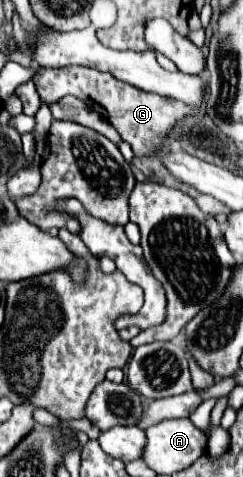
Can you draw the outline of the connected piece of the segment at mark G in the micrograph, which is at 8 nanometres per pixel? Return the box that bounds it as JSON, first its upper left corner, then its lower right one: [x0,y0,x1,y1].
[33,65,197,157]

